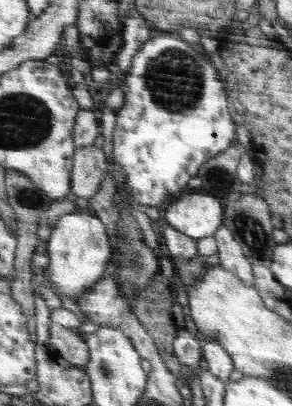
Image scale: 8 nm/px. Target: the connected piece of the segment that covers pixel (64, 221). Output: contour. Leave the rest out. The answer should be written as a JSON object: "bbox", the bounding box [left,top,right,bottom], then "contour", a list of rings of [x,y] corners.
{"bbox":[45,210,112,301],"contour":[[[79,210],[59,216],[46,244],[50,261],[45,268],[45,275],[50,277],[55,287],[75,301],[107,272],[112,246],[106,226],[97,215]]]}

